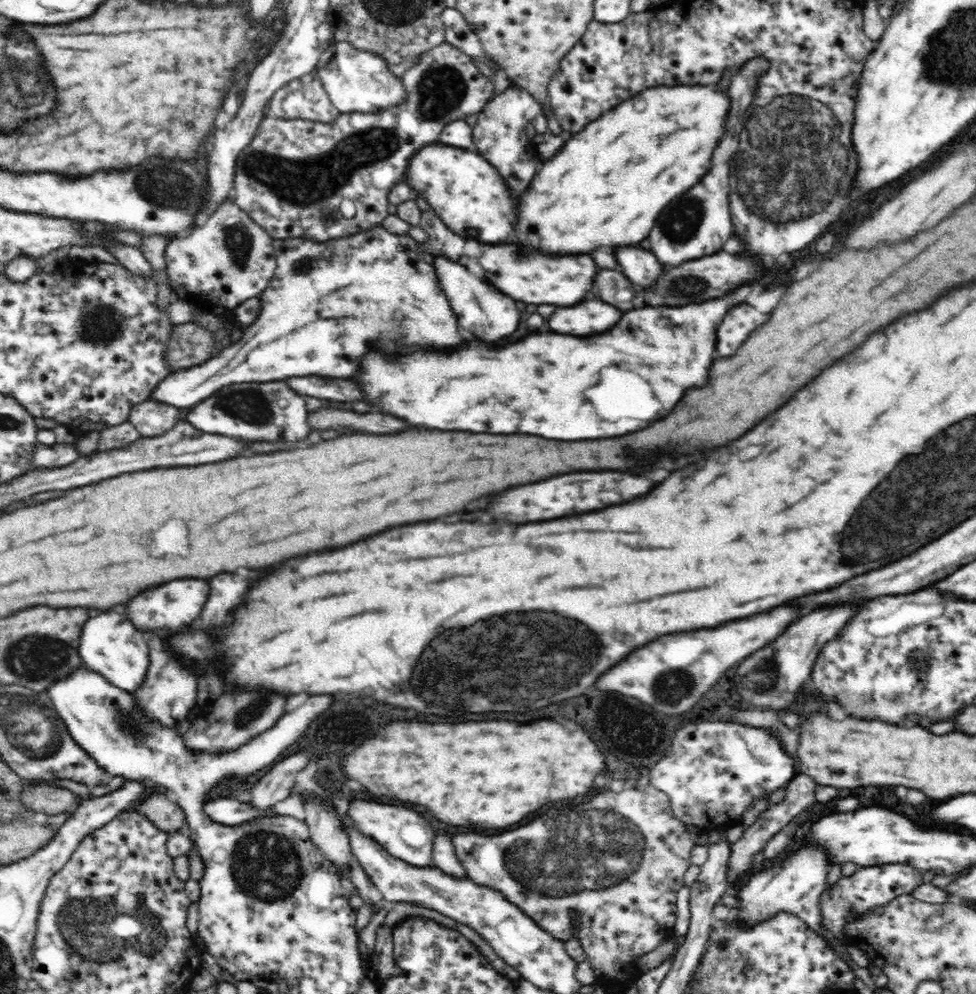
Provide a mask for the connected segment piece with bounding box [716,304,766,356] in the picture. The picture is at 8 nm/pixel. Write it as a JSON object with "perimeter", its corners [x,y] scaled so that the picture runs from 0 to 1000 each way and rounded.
{"perimeter":[[[758,306],[746,312],[736,328],[734,356],[752,356],[752,352],[756,352],[756,348],[768,338],[768,332],[773,332],[773,328],[781,328],[781,324],[785,324],[785,318],[777,316],[777,312],[766,306]]]}

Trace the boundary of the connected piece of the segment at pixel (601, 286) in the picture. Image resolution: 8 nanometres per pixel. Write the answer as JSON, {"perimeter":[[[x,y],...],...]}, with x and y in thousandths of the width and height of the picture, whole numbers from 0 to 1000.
{"perimeter":[[[617,270],[613,271],[611,274],[611,278],[609,278],[609,292],[613,292],[613,296],[609,296],[609,298],[613,298],[615,302],[619,302],[619,304],[623,304],[623,306],[627,306],[627,308],[631,308],[631,310],[639,310],[639,312],[643,312],[643,310],[650,310],[650,300],[652,300],[652,296],[650,296],[650,286],[645,286],[643,284],[643,280],[639,278],[639,276],[635,276],[633,272],[625,272],[625,270]]]}

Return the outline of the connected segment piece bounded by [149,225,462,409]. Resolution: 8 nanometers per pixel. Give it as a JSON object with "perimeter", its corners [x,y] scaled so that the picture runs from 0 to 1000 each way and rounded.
{"perimeter":[[[391,226],[383,227],[382,230],[369,232],[358,238],[338,240],[335,242],[322,242],[318,239],[309,240],[294,239],[280,240],[280,251],[282,252],[282,264],[284,270],[281,279],[277,281],[277,285],[273,292],[266,295],[266,318],[254,330],[247,333],[250,338],[246,342],[242,342],[242,346],[236,346],[226,352],[225,356],[217,358],[209,366],[204,365],[189,374],[175,374],[170,380],[167,380],[155,394],[153,399],[156,403],[166,404],[171,407],[182,409],[183,411],[193,411],[199,408],[199,405],[207,404],[208,401],[219,396],[219,392],[227,392],[228,388],[240,385],[251,384],[275,384],[275,383],[291,383],[298,378],[318,378],[328,377],[330,379],[350,379],[358,381],[358,378],[365,376],[365,368],[367,364],[357,364],[357,362],[365,362],[369,360],[375,352],[383,352],[385,348],[375,348],[375,346],[391,346],[391,352],[395,354],[420,354],[426,350],[459,350],[459,348],[467,348],[473,344],[473,338],[469,336],[469,328],[467,328],[467,320],[465,313],[461,312],[461,305],[458,298],[454,295],[450,288],[450,282],[446,275],[445,269],[441,268],[439,260],[434,260],[432,252],[434,244],[429,244],[420,238],[420,236],[407,236],[398,233]]]}

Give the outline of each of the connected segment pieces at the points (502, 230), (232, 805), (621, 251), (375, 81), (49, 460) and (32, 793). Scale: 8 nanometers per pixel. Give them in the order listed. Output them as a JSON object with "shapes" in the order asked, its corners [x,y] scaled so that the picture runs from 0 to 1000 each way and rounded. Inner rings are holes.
{"shapes":[[[[452,144],[430,150],[419,163],[416,181],[424,195],[432,195],[461,231],[475,239],[488,237],[494,243],[520,241],[527,235],[533,209],[529,207],[516,179],[492,154],[473,153]]],[[[219,803],[213,805],[209,811],[209,820],[218,827],[232,831],[247,831],[254,825],[277,821],[281,816],[281,813],[264,816],[254,809],[248,809],[244,805],[236,805],[236,803]]],[[[650,245],[631,248],[629,258],[639,276],[656,288],[670,284],[670,280],[674,280],[674,272],[678,272],[670,255]]],[[[340,41],[330,51],[322,71],[328,77],[340,105],[349,114],[386,114],[416,101],[414,84],[400,72],[395,62],[385,54],[363,48],[357,42]]],[[[37,445],[33,471],[52,472],[63,470],[82,461],[82,456],[75,446],[55,446],[53,449]]],[[[28,791],[20,799],[26,813],[39,820],[74,819],[83,809],[80,801],[72,795],[63,792]]]]}

